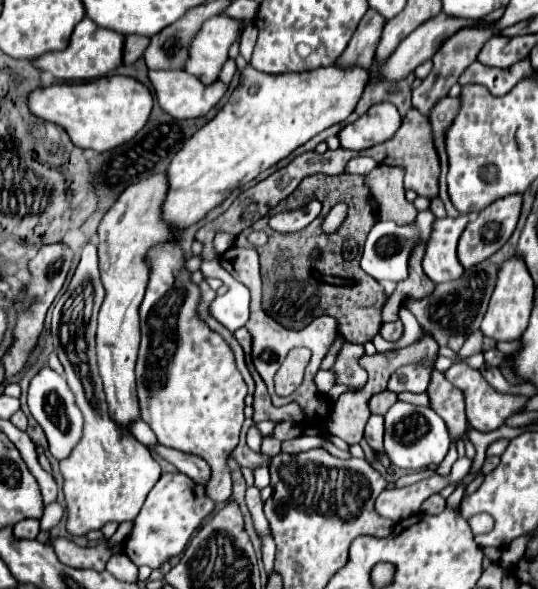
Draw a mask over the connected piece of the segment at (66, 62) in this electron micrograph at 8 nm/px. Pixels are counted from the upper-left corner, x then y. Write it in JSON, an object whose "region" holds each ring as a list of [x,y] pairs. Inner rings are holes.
{"region":[[[84,17],[70,37],[70,45],[64,51],[52,51],[44,53],[42,57],[36,57],[32,63],[40,71],[50,71],[58,79],[76,81],[76,79],[96,79],[104,77],[110,71],[114,71],[122,63],[122,49],[124,49],[124,37],[120,33],[112,33],[110,29],[100,29],[96,23],[88,17]]]}

